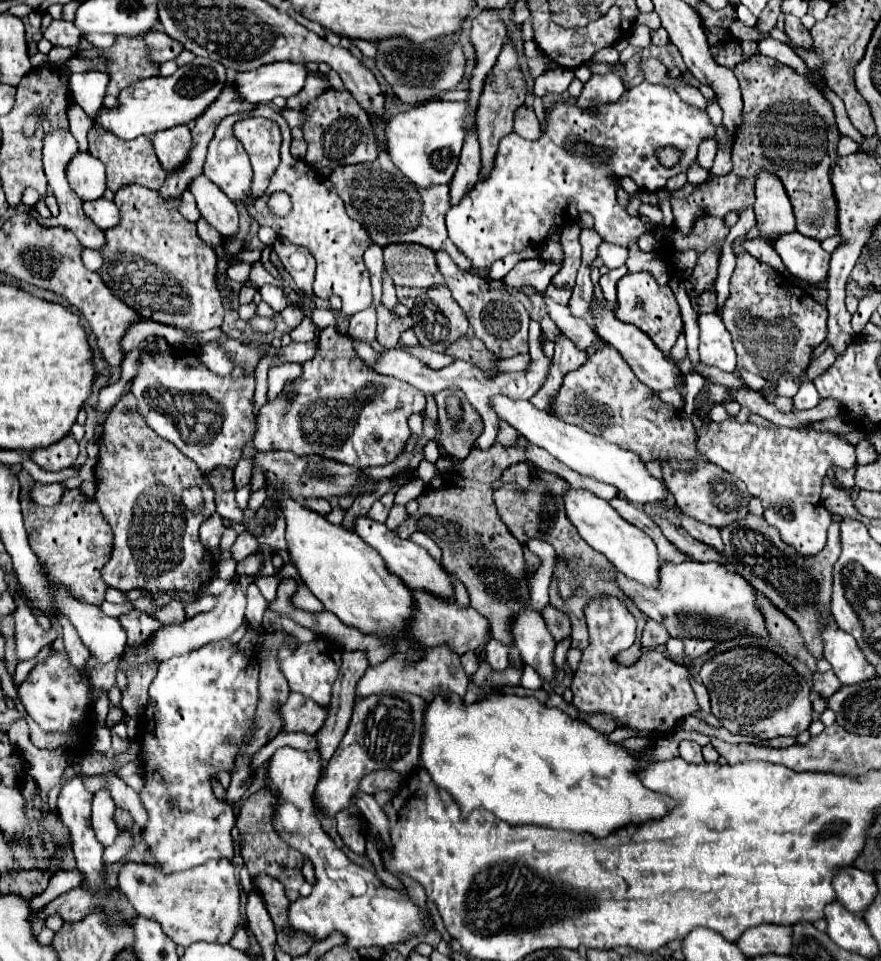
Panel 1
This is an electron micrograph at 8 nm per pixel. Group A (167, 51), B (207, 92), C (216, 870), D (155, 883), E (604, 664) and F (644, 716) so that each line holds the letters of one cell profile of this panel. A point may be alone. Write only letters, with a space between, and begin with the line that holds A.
A
B
C D
E F

